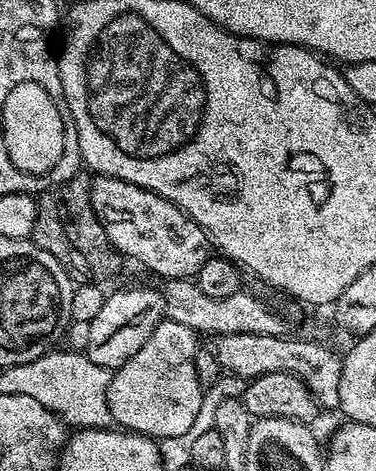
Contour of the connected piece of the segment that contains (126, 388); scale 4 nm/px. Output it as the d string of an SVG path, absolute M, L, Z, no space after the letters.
M158 322L140 350L129 356L125 364L114 371L107 389L107 403L112 423L132 434L146 434L162 440L185 436L195 426L197 412L203 403L204 383L195 371L196 343L191 343L193 331L185 324Z

